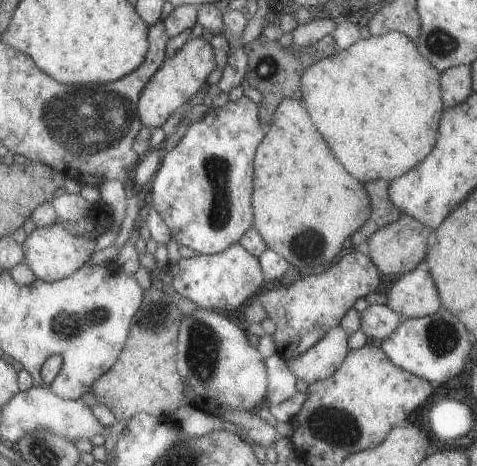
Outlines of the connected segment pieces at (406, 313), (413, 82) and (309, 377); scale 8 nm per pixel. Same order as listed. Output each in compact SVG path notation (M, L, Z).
M426 267L402 274L386 293L386 305L403 319L423 318L440 310L438 290Z
M393 31L358 40L347 50L338 48L334 56L310 64L300 78L301 102L336 158L352 176L356 176L360 182L383 179L390 183L390 180L399 178L422 162L430 150L434 150L439 134L438 124L445 108L441 98L440 76L441 73L422 57L417 43L406 34Z
M334 326L326 335L298 358L285 360L294 375L308 385L332 376L346 359L350 349L342 326Z

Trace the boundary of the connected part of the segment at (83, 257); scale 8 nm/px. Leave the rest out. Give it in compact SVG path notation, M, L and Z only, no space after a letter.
M57 222L44 228L36 228L24 240L24 263L30 266L37 279L52 283L83 268L92 258L96 250L96 239L88 234L74 236L64 227L63 223Z

